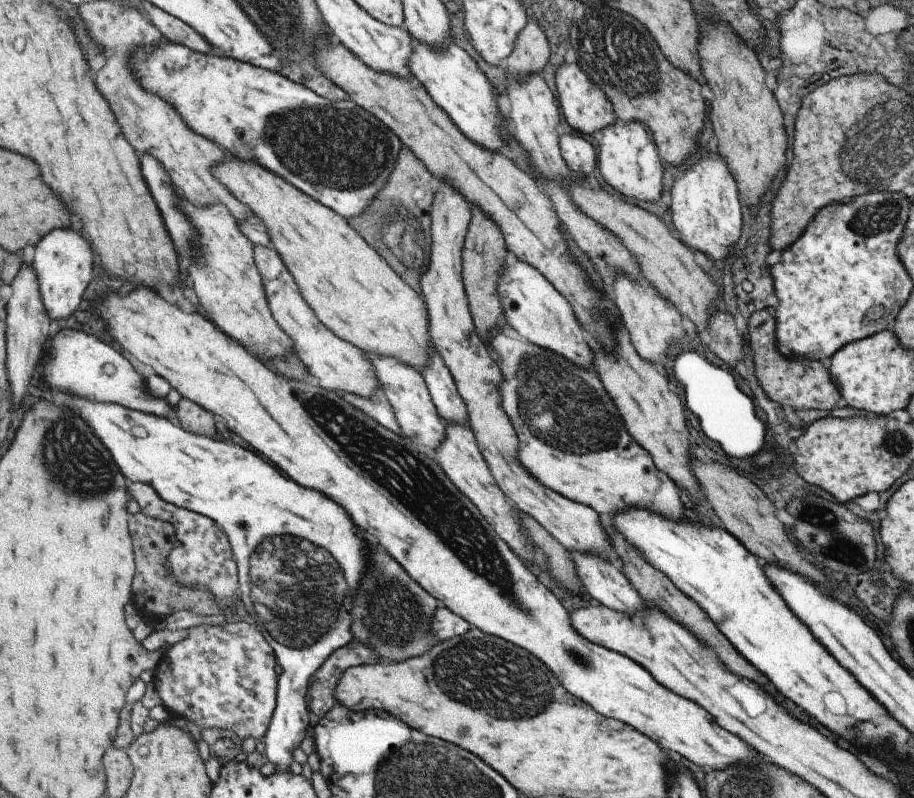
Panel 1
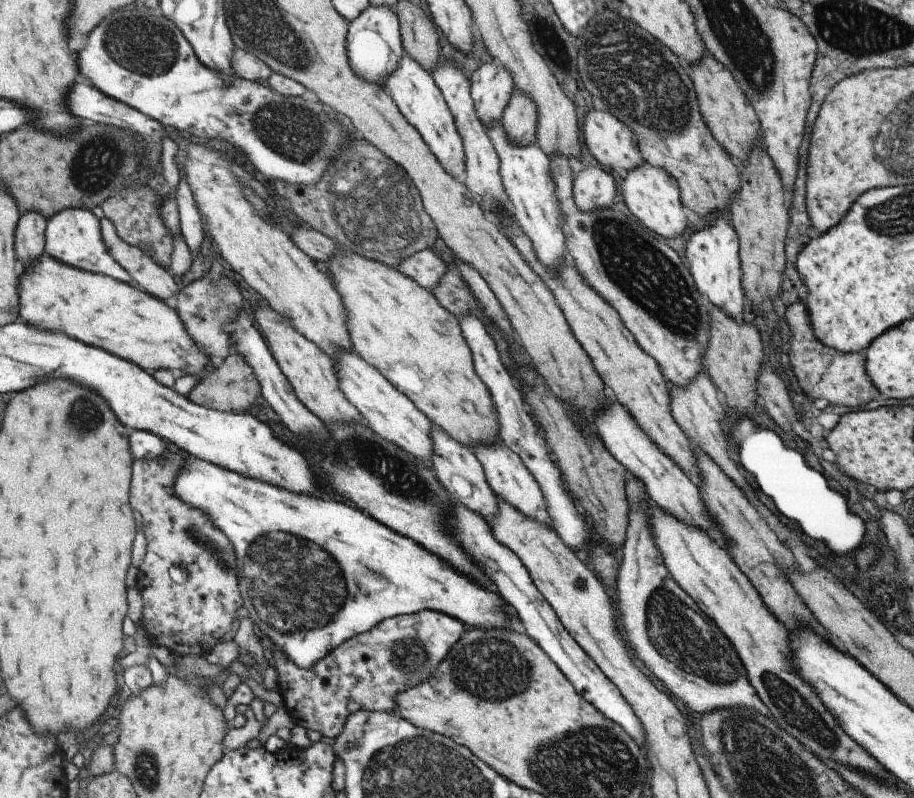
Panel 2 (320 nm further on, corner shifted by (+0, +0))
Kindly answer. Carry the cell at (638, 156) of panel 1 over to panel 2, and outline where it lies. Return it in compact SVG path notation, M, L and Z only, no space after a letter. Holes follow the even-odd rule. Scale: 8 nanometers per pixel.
M645 162L627 170L621 182L621 194L624 211L639 220L648 230L653 230L657 236L673 238L685 230L687 220L681 208L677 184L665 170L654 168Z

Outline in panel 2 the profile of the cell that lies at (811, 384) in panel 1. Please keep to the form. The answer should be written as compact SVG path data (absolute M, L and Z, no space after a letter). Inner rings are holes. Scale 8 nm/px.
M800 300L787 306L785 318L791 330L788 352L790 364L799 387L811 400L825 398L829 405L838 404L853 408L881 398L880 392L866 373L864 351L842 353L821 344L812 331L807 307Z

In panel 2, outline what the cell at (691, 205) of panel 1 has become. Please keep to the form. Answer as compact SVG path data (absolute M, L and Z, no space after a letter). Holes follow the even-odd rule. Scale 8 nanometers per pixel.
M715 220L707 230L705 228L693 232L685 246L685 256L689 262L691 278L697 290L707 298L713 307L722 310L734 321L739 319L743 310L744 292L740 283L741 267L738 257L738 238L731 225L727 226L723 220Z

